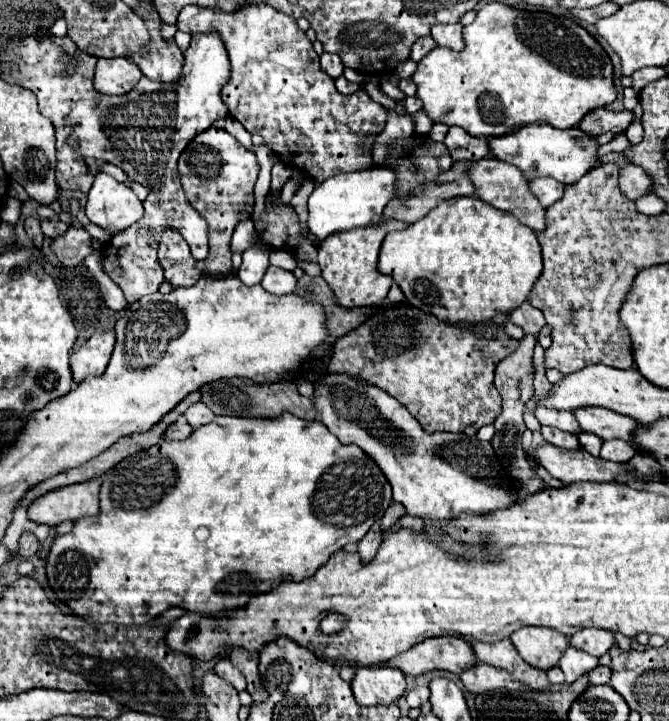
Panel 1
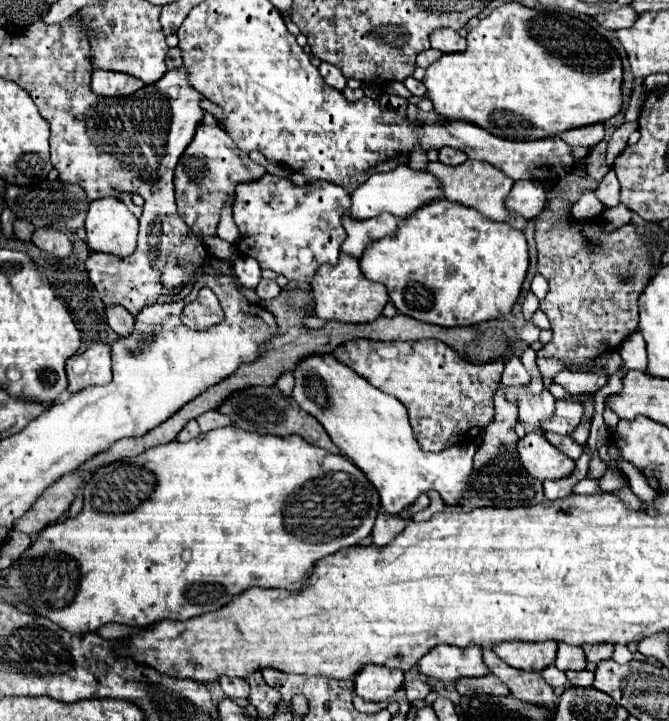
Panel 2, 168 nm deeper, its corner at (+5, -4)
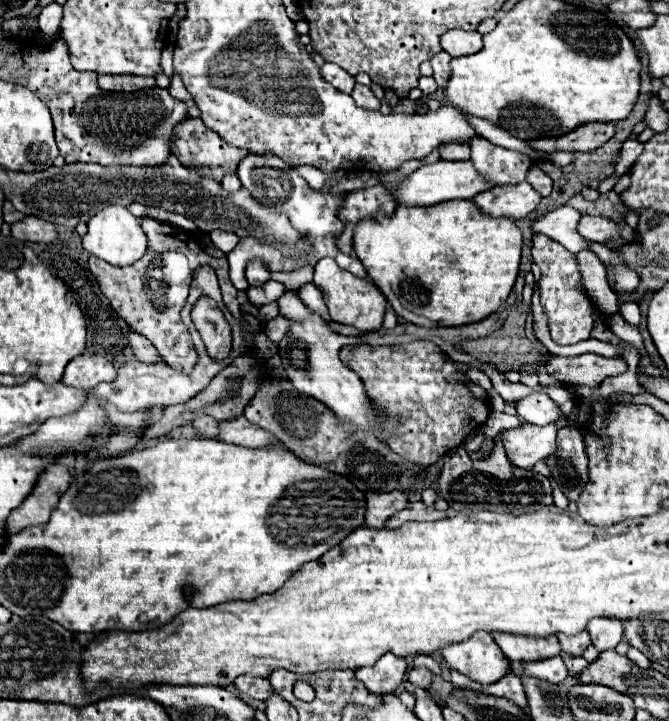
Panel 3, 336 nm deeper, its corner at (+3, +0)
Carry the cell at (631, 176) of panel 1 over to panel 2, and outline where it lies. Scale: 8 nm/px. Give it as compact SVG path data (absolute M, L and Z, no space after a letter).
M610 170L610 172L604 176L604 180L600 182L600 186L594 190L594 194L596 194L596 198L598 198L606 208L620 204L620 184L618 184L618 180L616 180L614 170Z

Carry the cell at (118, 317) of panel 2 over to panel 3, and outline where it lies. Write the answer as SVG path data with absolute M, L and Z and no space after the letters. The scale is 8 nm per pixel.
M130 330L126 338L128 338L128 344L130 344L130 348L132 348L132 352L134 352L134 356L138 360L142 360L142 362L154 362L158 358L156 348L150 344L150 340L146 336Z

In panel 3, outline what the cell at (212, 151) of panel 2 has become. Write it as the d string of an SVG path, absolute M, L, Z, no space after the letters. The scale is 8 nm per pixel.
M186 118L178 128L174 130L174 142L172 142L172 154L184 164L184 168L194 170L200 176L214 178L216 182L222 182L226 174L234 174L240 160L244 160L250 152L246 148L236 148L222 140L214 130L210 130L200 118Z

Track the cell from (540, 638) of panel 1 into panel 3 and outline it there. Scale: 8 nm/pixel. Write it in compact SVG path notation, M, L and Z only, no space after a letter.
M494 632L492 638L510 662L538 662L560 654L560 644L556 636L526 638L526 636L510 636L504 632Z

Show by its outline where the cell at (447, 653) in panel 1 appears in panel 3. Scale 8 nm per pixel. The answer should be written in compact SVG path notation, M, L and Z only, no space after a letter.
M476 632L466 642L448 644L440 650L440 656L450 670L458 670L480 684L490 684L510 672L510 662L488 632Z

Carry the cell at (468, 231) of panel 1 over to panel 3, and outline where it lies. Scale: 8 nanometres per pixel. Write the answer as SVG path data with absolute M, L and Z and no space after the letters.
M472 200L440 202L440 204L434 204L430 208L418 208L418 206L406 208L406 206L398 206L392 216L374 216L374 220L362 220L362 224L358 224L358 228L354 228L354 252L356 252L358 260L362 262L364 270L368 272L370 280L382 290L382 294L388 298L390 306L394 308L394 312L402 320L418 324L418 326L426 326L426 328L434 328L434 326L462 326L462 324L472 324L472 322L480 322L480 320L488 318L490 314L494 314L506 302L506 298L508 298L508 294L510 294L510 290L512 290L512 286L516 282L518 268L520 268L522 232L514 224L514 220L488 216Z

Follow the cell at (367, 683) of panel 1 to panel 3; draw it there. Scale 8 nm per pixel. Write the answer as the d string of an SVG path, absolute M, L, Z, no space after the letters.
M382 654L372 666L358 668L356 678L368 688L370 694L392 694L406 678L406 660L394 654Z

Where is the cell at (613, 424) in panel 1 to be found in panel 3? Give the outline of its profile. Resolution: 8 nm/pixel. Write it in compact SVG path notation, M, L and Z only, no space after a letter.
M548 394L526 396L526 398L518 400L516 410L518 410L518 416L522 420L526 420L530 424L536 424L536 426L558 422L564 416L560 406Z

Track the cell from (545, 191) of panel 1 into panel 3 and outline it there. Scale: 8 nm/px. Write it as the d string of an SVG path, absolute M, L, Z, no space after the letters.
M528 180L506 186L506 188L494 188L480 192L474 202L476 206L490 214L490 216L506 216L506 218L526 218L536 210L542 196L528 184Z

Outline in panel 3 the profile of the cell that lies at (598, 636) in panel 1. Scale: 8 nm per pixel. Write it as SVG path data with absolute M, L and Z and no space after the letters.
M590 620L586 630L592 638L592 646L596 646L598 652L614 650L624 636L622 624L618 620Z

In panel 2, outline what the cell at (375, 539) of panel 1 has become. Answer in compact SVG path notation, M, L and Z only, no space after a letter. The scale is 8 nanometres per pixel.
M380 512L374 524L374 530L372 530L372 542L378 548L386 546L394 536L398 536L406 528L406 524L408 524L408 518L404 518L404 514Z

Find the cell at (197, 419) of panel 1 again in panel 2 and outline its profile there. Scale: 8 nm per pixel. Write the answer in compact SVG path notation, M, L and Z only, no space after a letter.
M214 410L214 412L206 412L204 416L198 416L196 420L198 420L202 432L210 432L210 430L216 430L216 428L232 426L232 420L228 420L228 416L220 414L218 410Z

